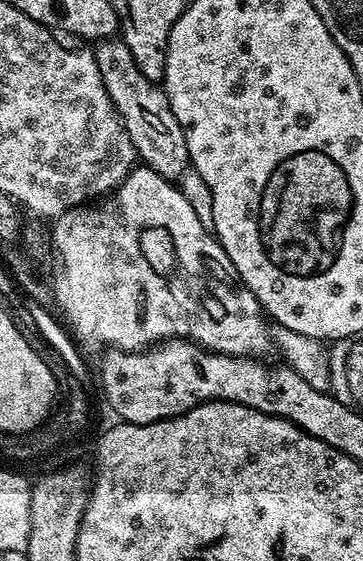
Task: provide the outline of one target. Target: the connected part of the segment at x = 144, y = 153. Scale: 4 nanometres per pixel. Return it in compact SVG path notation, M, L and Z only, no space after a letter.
M113 37L97 42L94 54L114 110L119 115L130 141L134 141L139 162L154 169L158 177L180 181L190 170L186 137L182 133L182 125L178 125L178 117L174 117L174 109L170 109L168 94L163 86L152 83L146 73L138 69L123 38Z

